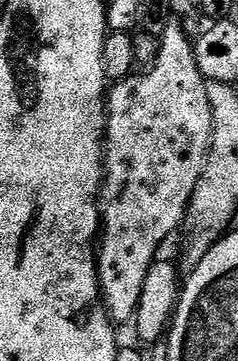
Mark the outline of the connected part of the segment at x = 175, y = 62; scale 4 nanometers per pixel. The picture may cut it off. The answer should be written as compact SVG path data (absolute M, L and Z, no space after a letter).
M172 20L165 26L165 31L159 34L160 46L158 58L148 72L137 72L128 78L118 81L107 94L107 117L105 119L105 140L103 143L103 157L105 160L105 172L99 205L101 207L101 229L99 231L99 253L97 254L97 275L101 285L101 301L105 311L113 319L114 323L132 323L137 317L139 300L143 296L143 280L147 280L147 272L158 261L161 245L180 228L181 222L186 221L189 201L193 198L195 188L203 176L205 162L209 158L209 146L213 142L213 117L211 116L211 100L207 100L207 81L196 64L196 52L194 43L185 34L182 23Z

